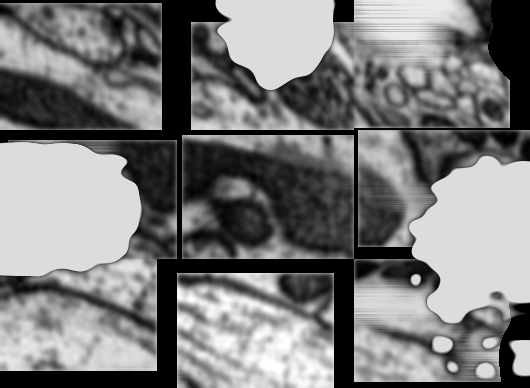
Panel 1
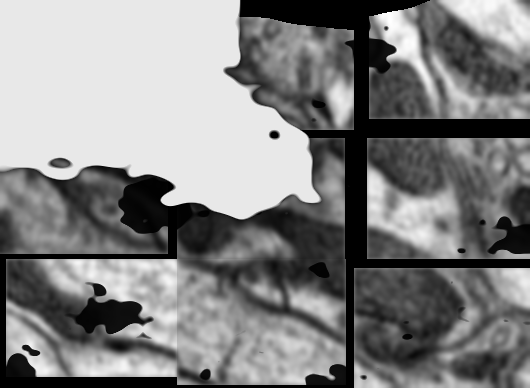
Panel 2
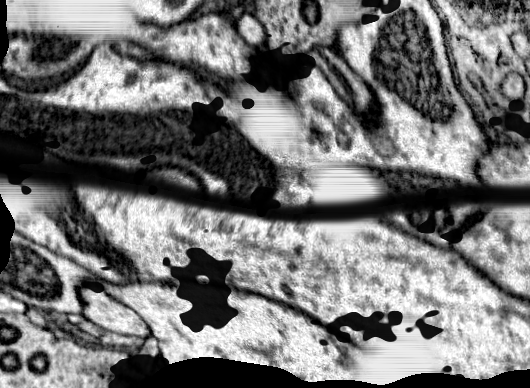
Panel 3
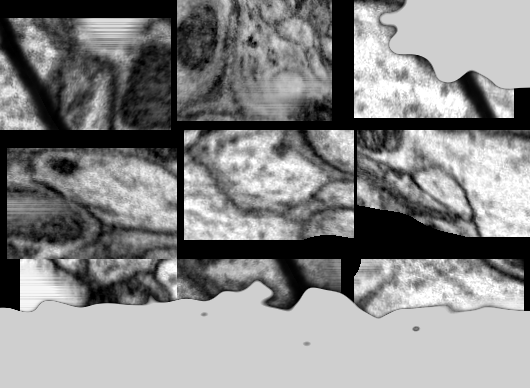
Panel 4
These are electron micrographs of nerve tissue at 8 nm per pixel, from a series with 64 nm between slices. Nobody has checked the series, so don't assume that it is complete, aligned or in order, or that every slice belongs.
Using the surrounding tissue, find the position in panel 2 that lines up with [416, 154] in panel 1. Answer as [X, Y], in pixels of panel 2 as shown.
[482, 246]

